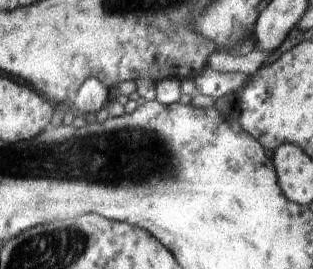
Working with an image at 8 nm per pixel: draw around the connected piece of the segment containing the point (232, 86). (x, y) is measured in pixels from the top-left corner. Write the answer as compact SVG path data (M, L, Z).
M205 68L194 78L196 94L205 94L214 100L221 96L243 90L253 76L245 73L222 73Z

